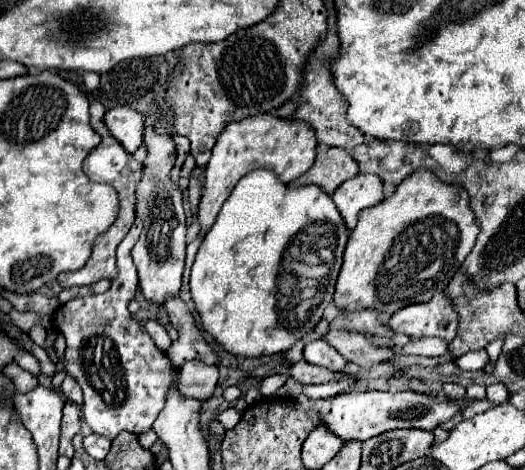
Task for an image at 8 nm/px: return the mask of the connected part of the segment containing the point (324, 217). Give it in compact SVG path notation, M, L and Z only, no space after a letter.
M257 170L249 176L243 176L237 186L233 188L231 196L225 200L213 228L207 232L207 236L201 242L201 248L197 252L197 258L191 268L191 298L195 302L195 308L201 316L203 328L225 348L225 352L233 356L243 356L243 358L261 358L261 356L271 356L271 354L281 354L287 352L297 340L301 340L303 332L311 332L317 322L323 318L323 310L333 298L335 292L335 280L339 276L339 268L343 262L343 250L347 244L349 232L345 228L345 222L341 220L341 214L337 212L337 206L333 204L331 196L325 192L319 192L317 186L305 186L305 188L289 188L273 176L273 172Z

